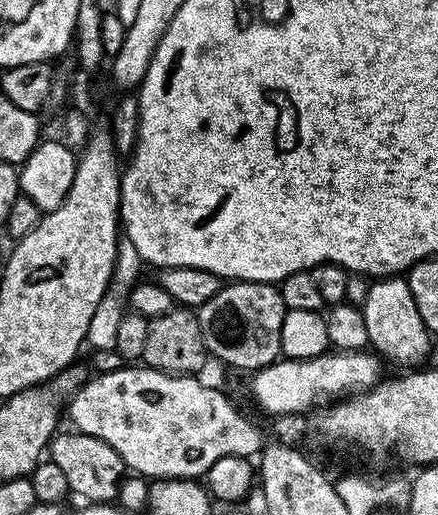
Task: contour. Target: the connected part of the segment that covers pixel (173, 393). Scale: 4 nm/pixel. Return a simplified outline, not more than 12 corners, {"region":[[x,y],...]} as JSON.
{"region":[[146,364],[65,407],[132,475],[206,476],[265,437],[202,377]]}

